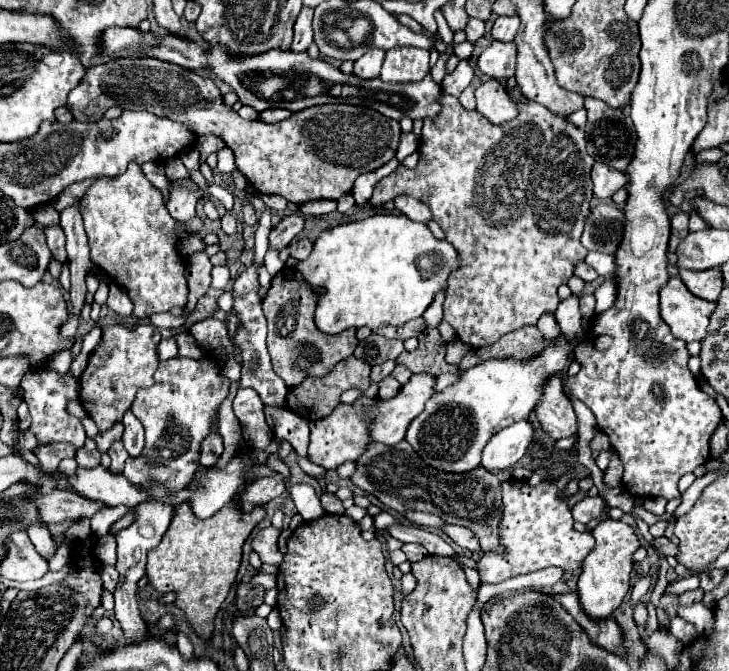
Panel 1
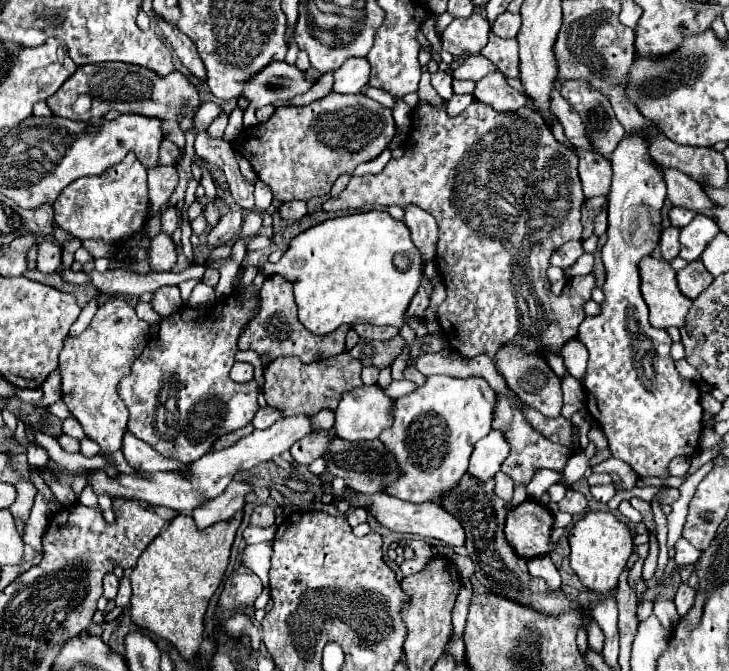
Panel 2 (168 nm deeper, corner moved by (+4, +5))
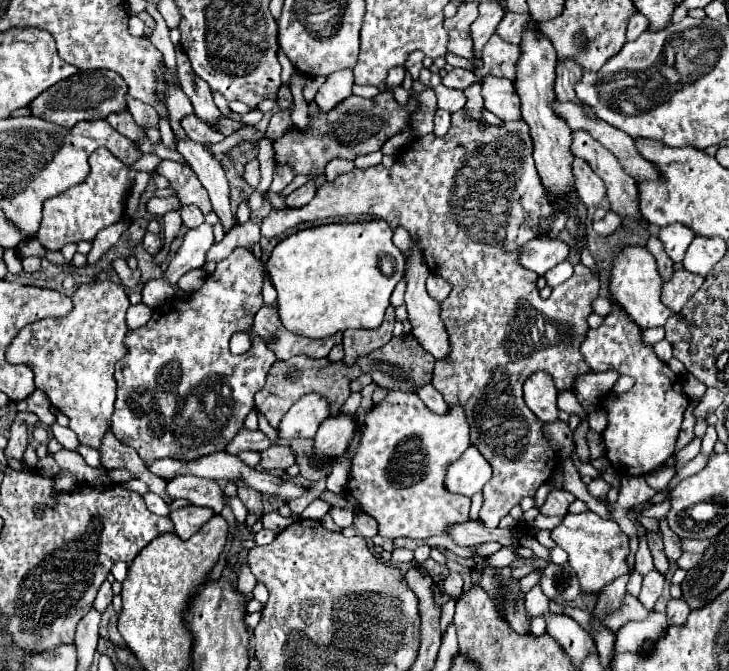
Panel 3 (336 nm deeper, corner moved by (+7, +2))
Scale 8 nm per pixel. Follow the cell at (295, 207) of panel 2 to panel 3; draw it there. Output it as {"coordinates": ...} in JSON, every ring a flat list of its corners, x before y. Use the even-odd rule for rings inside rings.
{"coordinates":[[309,179,303,187,295,189,295,191,285,199,285,205,287,205,287,207,303,207,303,205,307,205,307,203,313,199,315,191,317,191,317,181,315,181,315,179]]}

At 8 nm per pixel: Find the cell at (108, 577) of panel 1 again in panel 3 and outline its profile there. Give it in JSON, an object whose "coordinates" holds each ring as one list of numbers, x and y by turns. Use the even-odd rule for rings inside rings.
{"coordinates":[[103,581,103,585,101,585,99,593,97,593,95,601,93,601,93,609,97,609,99,613,105,613,105,609,107,609,107,607,109,607,109,603,111,603,111,599,113,599,111,583,109,583,109,581]]}

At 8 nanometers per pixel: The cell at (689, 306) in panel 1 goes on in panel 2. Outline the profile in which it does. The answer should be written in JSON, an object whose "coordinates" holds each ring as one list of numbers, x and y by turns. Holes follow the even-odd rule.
{"coordinates":[[650,256,642,260,640,276,642,296,650,308,650,324,654,328,682,328,692,300,680,292,672,266,666,260,656,260]]}

